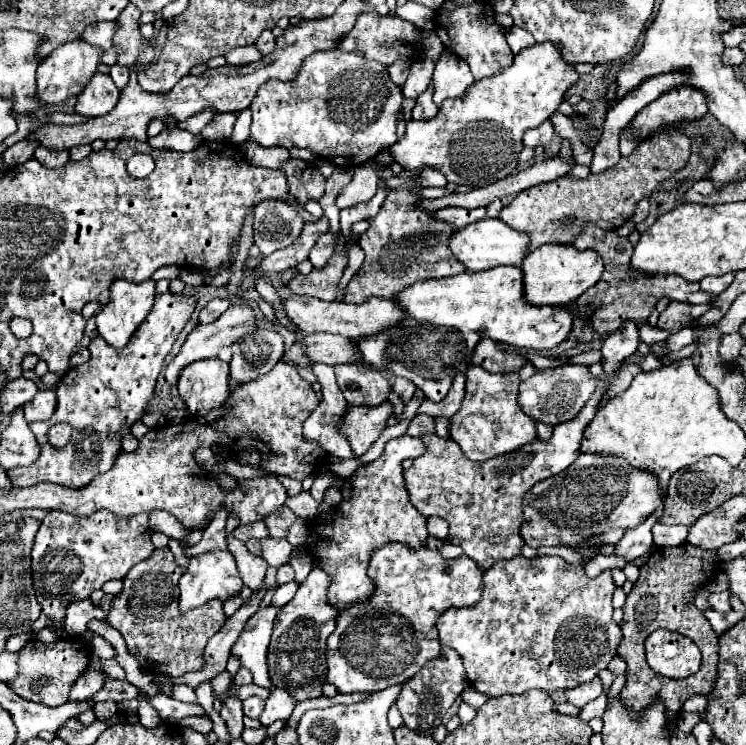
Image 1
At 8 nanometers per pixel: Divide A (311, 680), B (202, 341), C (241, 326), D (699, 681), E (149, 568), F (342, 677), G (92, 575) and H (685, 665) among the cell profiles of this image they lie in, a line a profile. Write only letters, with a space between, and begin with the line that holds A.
A
B C
D
E
F
G
H

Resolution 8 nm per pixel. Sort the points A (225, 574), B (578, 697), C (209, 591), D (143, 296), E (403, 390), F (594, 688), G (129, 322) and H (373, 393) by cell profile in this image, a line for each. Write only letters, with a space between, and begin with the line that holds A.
A C
B F
D G
E
H

